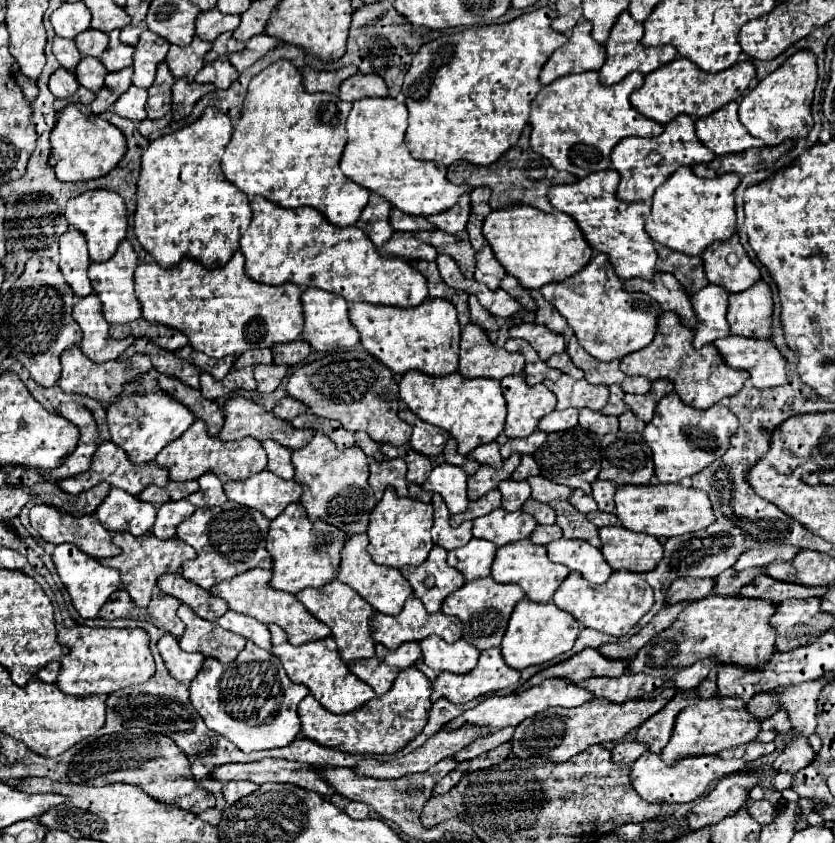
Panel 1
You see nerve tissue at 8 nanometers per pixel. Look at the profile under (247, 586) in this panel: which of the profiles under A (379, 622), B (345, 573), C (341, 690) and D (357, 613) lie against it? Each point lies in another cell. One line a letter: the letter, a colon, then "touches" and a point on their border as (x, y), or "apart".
A: apart
B: apart
C: touches (288, 639)
D: touches (312, 614)

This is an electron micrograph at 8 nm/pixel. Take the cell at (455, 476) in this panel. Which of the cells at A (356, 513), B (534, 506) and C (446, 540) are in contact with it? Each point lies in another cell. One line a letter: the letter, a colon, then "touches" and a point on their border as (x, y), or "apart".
A: apart
B: apart
C: touches (444, 502)

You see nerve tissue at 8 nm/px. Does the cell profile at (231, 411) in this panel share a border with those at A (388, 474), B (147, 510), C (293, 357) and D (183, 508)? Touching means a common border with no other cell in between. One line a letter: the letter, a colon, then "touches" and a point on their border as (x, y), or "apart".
A: apart
B: apart
C: apart
D: apart

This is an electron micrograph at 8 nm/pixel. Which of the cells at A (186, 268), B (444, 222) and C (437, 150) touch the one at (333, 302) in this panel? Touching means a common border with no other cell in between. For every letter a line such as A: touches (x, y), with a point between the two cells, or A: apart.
A: touches (302, 312)
B: apart
C: apart

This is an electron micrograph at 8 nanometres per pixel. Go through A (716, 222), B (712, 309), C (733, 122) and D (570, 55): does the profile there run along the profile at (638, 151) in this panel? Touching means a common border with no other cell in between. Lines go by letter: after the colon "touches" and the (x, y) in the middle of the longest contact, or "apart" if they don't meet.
A: touches (668, 178)
B: apart
C: touches (700, 141)
D: apart

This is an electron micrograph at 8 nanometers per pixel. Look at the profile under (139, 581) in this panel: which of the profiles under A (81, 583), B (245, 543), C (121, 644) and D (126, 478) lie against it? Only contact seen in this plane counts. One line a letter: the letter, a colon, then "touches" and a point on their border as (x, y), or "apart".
A: touches (115, 569)
B: touches (190, 546)
C: apart
D: apart

